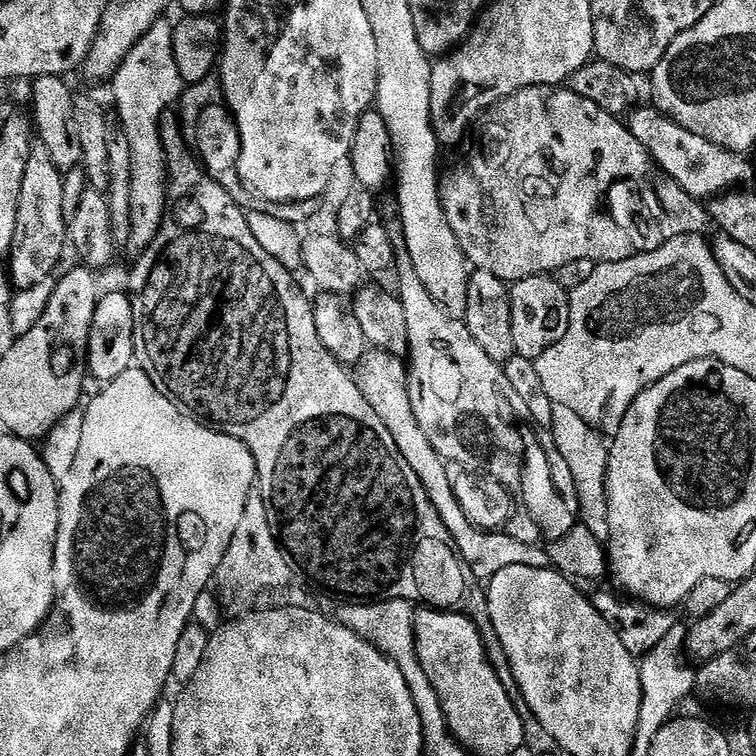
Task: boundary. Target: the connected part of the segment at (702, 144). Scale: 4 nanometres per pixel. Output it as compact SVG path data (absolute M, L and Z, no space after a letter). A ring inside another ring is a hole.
M637 106L627 113L626 123L630 134L642 142L642 146L652 156L657 168L661 168L668 177L688 196L701 202L729 191L739 189L748 180L749 153L732 152L720 144L710 142L690 130L686 130L677 120L671 120L655 106Z

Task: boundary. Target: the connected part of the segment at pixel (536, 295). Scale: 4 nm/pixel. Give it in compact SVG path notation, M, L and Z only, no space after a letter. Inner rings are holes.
M551 275L527 276L511 285L512 325L514 326L514 346L516 356L525 356L528 362L535 361L550 346L566 338L570 326L570 292Z

